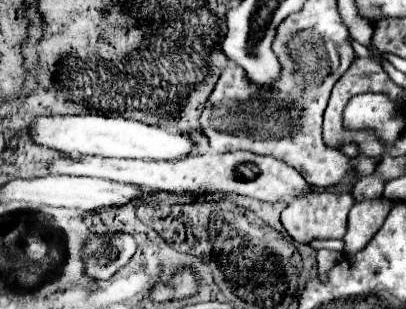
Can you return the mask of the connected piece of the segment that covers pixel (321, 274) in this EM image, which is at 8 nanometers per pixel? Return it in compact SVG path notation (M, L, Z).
M318 250L318 278L322 282L326 282L326 274L342 260L340 252L334 252L334 256L330 256L330 250Z

